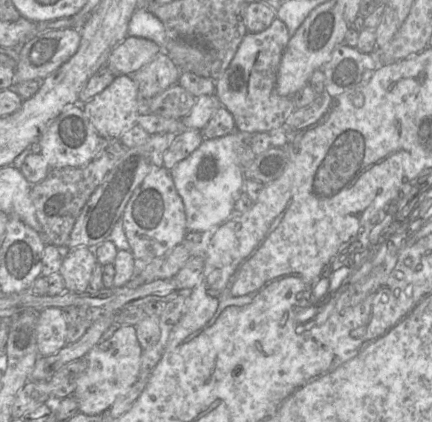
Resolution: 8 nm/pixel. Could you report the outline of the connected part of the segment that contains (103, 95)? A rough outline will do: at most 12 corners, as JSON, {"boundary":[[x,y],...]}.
{"boundary":[[118,75],[80,104],[102,138],[136,125],[140,94]]}

